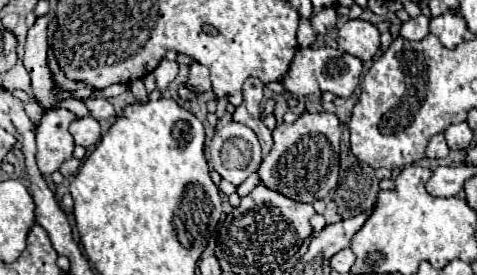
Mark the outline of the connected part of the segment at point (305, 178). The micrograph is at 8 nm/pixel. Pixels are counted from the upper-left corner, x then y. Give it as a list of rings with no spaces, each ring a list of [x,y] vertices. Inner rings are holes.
[[[304,113],[294,123],[282,123],[274,131],[274,145],[262,159],[260,183],[300,203],[324,199],[338,183],[338,151],[342,127],[334,113]]]

